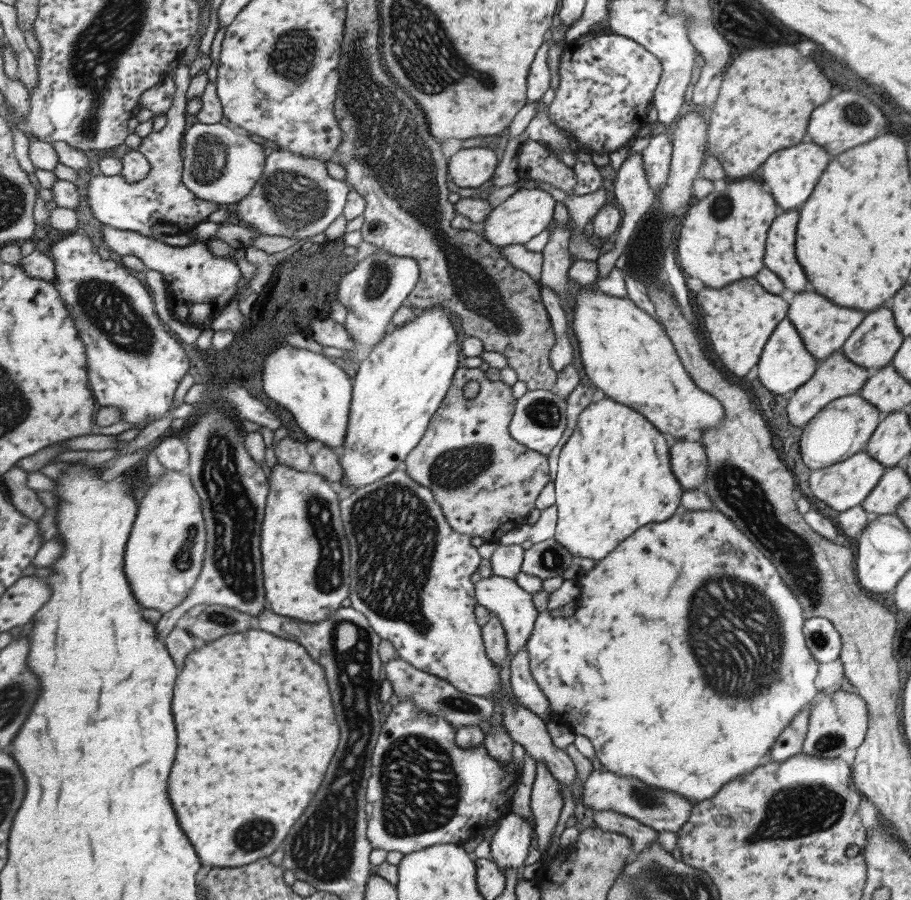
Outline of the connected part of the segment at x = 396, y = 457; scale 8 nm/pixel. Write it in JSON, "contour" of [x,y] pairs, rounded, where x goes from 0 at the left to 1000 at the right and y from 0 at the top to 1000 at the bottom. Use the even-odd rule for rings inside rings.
{"contour":[[[480,339],[464,344],[442,362],[425,367],[418,380],[411,382],[403,396],[390,407],[390,417],[385,420],[386,434],[379,491],[370,503],[375,522],[375,540],[397,541],[425,529],[438,513],[443,513],[452,498],[460,492],[473,461],[487,443],[496,418],[504,408],[506,393],[505,388],[502,388],[502,377],[491,346]]]}

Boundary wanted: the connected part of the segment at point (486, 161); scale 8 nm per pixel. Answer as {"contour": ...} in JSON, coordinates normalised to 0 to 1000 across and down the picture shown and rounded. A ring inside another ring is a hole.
{"contour":[[[536,163],[508,164],[491,179],[491,197],[504,209],[524,209],[540,197],[546,179]]]}

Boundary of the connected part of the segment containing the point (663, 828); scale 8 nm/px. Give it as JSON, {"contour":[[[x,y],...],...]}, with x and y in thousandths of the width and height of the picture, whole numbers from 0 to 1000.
{"contour":[[[649,854],[647,862],[640,869],[640,880],[638,880],[637,898],[648,898],[650,901],[671,900],[686,908],[697,910],[706,918],[716,920],[722,924],[738,924],[742,927],[744,922],[756,910],[760,898],[756,889],[752,891],[748,884],[739,880],[726,880],[721,876],[708,873],[706,869],[697,867],[697,863],[675,862],[675,860],[658,854]]]}

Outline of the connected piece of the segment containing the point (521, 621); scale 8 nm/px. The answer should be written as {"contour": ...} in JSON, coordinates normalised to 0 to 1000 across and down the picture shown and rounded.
{"contour":[[[539,639],[528,642],[520,648],[523,671],[530,672],[537,681],[541,681],[552,697],[557,710],[557,729],[561,729],[568,721],[577,717],[577,711],[586,697],[586,689],[591,681],[585,673],[584,662],[572,656],[562,642],[552,642]]]}

